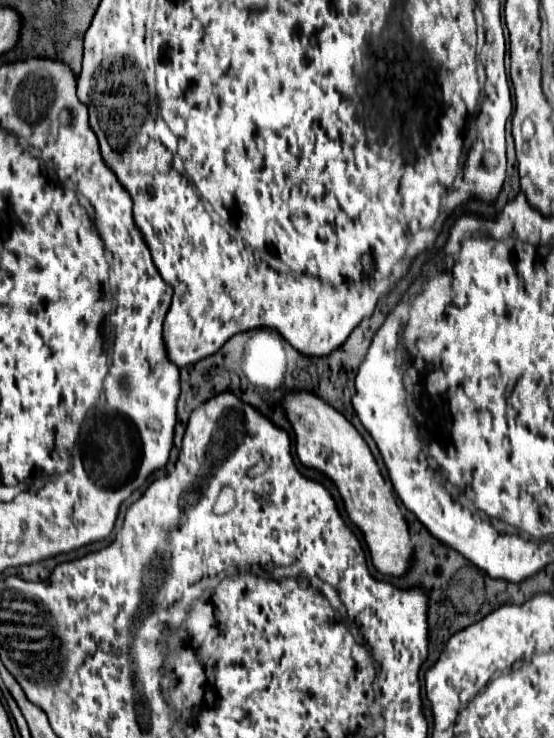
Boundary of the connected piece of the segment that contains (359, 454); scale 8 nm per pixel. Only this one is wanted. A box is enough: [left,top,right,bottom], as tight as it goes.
[282,392,414,576]

